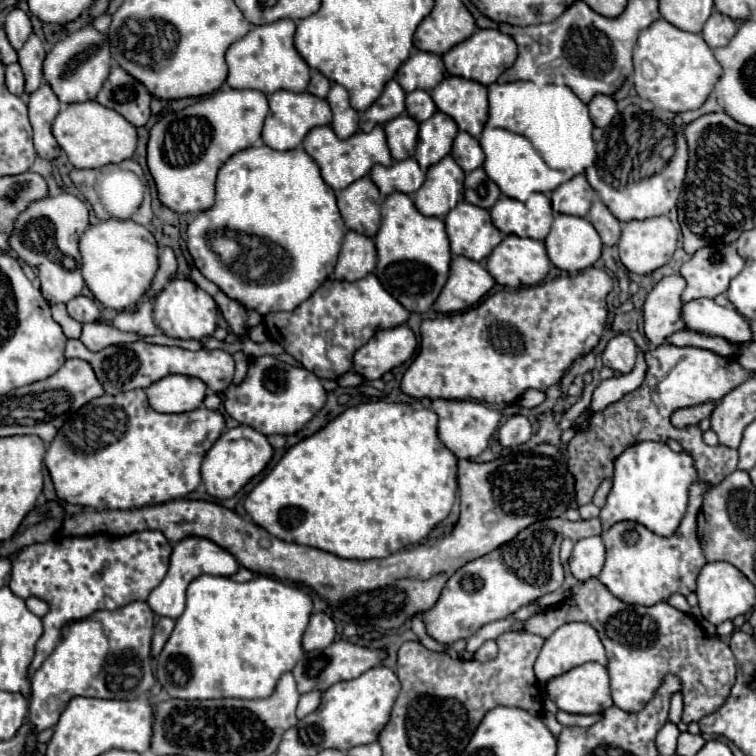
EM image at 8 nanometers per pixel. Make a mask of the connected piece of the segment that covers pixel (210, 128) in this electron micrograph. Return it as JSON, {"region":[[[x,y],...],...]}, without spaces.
{"region":[[[219,89],[181,111],[161,117],[151,127],[147,141],[147,167],[157,185],[159,201],[175,213],[197,213],[213,207],[219,167],[231,155],[261,139],[267,113],[267,97],[261,91]]]}

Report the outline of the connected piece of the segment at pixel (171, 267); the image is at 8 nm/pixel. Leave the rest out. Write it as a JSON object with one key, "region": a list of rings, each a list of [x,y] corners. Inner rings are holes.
{"region":[[[165,247],[165,249],[163,249],[163,255],[161,255],[161,259],[159,259],[159,271],[157,271],[155,279],[153,279],[153,285],[151,285],[149,293],[147,293],[147,297],[155,297],[155,295],[165,287],[165,283],[173,277],[175,271],[177,271],[175,253],[173,253],[171,247]]]}

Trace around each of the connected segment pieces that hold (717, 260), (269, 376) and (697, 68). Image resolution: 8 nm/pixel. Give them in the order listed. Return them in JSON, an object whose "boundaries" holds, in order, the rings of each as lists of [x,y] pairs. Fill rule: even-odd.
{"boundaries":[[[[735,243],[709,245],[693,253],[693,257],[681,267],[681,275],[687,281],[683,301],[699,297],[717,297],[727,291],[729,281],[745,267],[745,259],[737,253]]],[[[265,355],[251,359],[243,383],[237,387],[231,385],[225,391],[225,397],[227,413],[239,423],[249,425],[263,435],[291,435],[303,429],[311,421],[311,417],[325,405],[327,391],[323,389],[321,379],[315,373],[287,365],[277,357]]],[[[657,19],[651,27],[639,33],[637,45],[633,47],[633,65],[635,65],[635,91],[641,99],[649,99],[655,107],[683,113],[689,109],[699,109],[715,83],[721,77],[721,65],[713,57],[711,47],[699,33],[687,33],[665,19]],[[647,61],[655,69],[655,77],[643,77],[641,63]]]]}

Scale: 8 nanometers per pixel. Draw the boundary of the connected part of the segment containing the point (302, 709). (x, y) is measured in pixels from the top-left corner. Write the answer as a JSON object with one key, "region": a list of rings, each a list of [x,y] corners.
{"region":[[[309,691],[309,693],[301,695],[299,705],[297,705],[297,717],[303,719],[303,717],[309,715],[311,711],[315,711],[315,709],[319,707],[319,703],[321,703],[321,695],[323,695],[321,691]]]}

